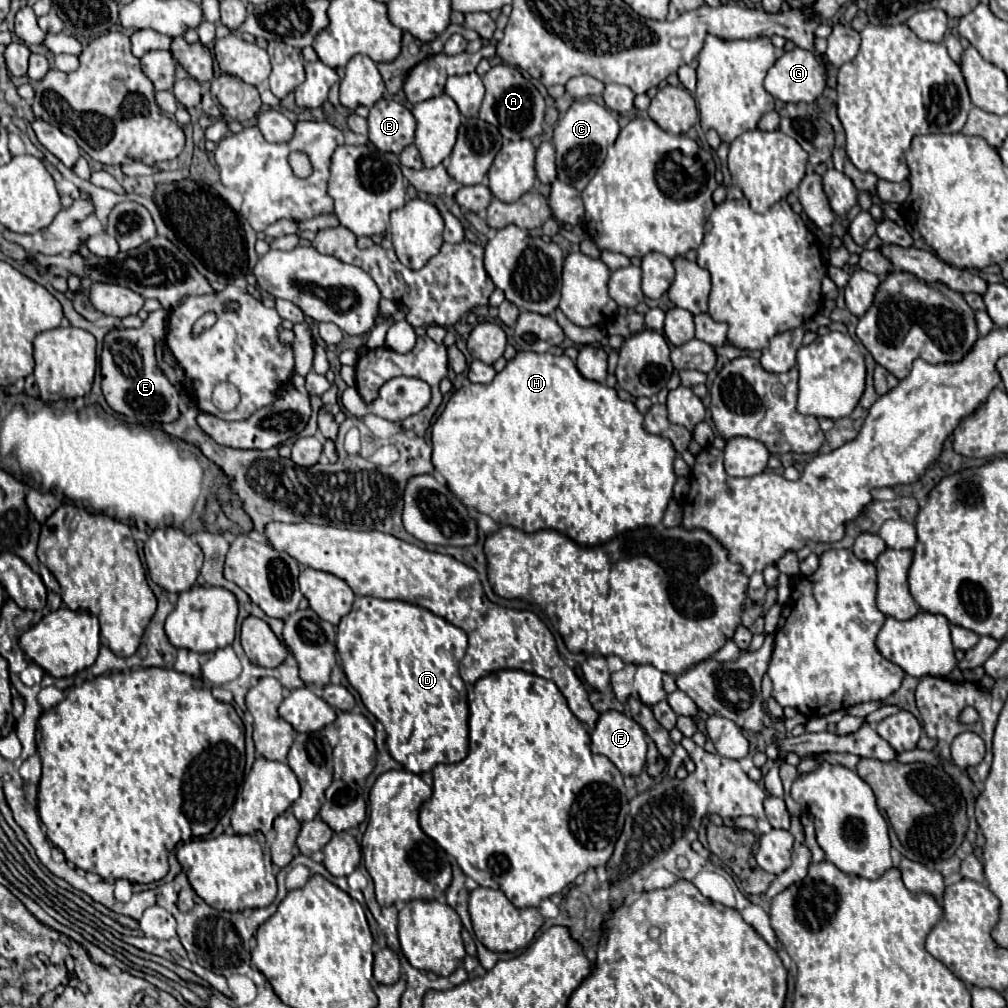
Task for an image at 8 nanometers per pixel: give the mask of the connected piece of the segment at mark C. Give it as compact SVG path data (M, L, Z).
M593 99L575 101L567 113L557 121L553 131L553 145L557 149L557 179L583 191L601 167L607 155L607 147L615 143L619 135L617 115Z

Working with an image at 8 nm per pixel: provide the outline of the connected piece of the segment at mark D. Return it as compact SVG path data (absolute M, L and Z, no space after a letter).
M357 597L353 603L353 609L349 615L345 615L339 623L339 631L337 631L337 651L339 657L343 661L343 671L347 675L347 681L351 683L353 689L357 689L357 693L361 695L363 705L383 723L385 731L387 731L387 745L389 745L389 753L395 761L399 761L407 771L411 773L427 773L431 771L435 765L439 763L459 763L467 757L469 751L469 727L467 727L467 719L469 719L469 703L467 703L467 689L463 679L459 677L459 663L467 651L467 635L451 625L449 621L445 621L443 617L431 613L429 609L405 603L405 601L385 601L385 599L377 599L377 597Z

